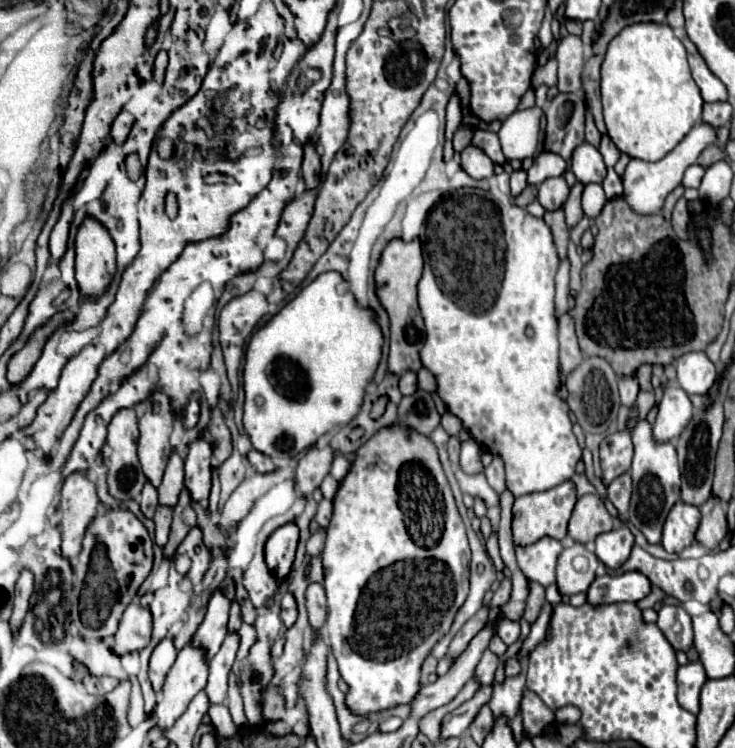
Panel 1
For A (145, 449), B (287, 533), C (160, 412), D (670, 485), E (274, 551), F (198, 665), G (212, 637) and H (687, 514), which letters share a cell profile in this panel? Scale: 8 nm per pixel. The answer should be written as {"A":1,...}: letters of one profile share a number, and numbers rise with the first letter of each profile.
{"A":1,"B":2,"C":1,"D":3,"E":2,"F":4,"G":5,"H":6}

